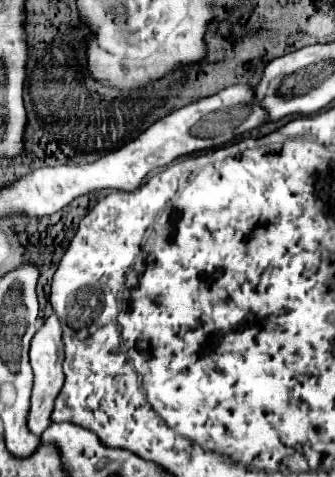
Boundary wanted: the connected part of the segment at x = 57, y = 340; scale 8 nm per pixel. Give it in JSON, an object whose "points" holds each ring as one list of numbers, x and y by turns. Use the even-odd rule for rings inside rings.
{"points":[[49,316,45,320,45,324,37,330,37,334,31,340,29,358,31,358,31,368,33,368,35,380,33,380,31,408,29,408,29,416,27,416,27,426,35,436,41,436,43,430,51,424,53,402,57,398,57,392,63,386,63,370,61,370,61,364,63,364,63,342,61,342,61,324,59,324,57,316]]}

